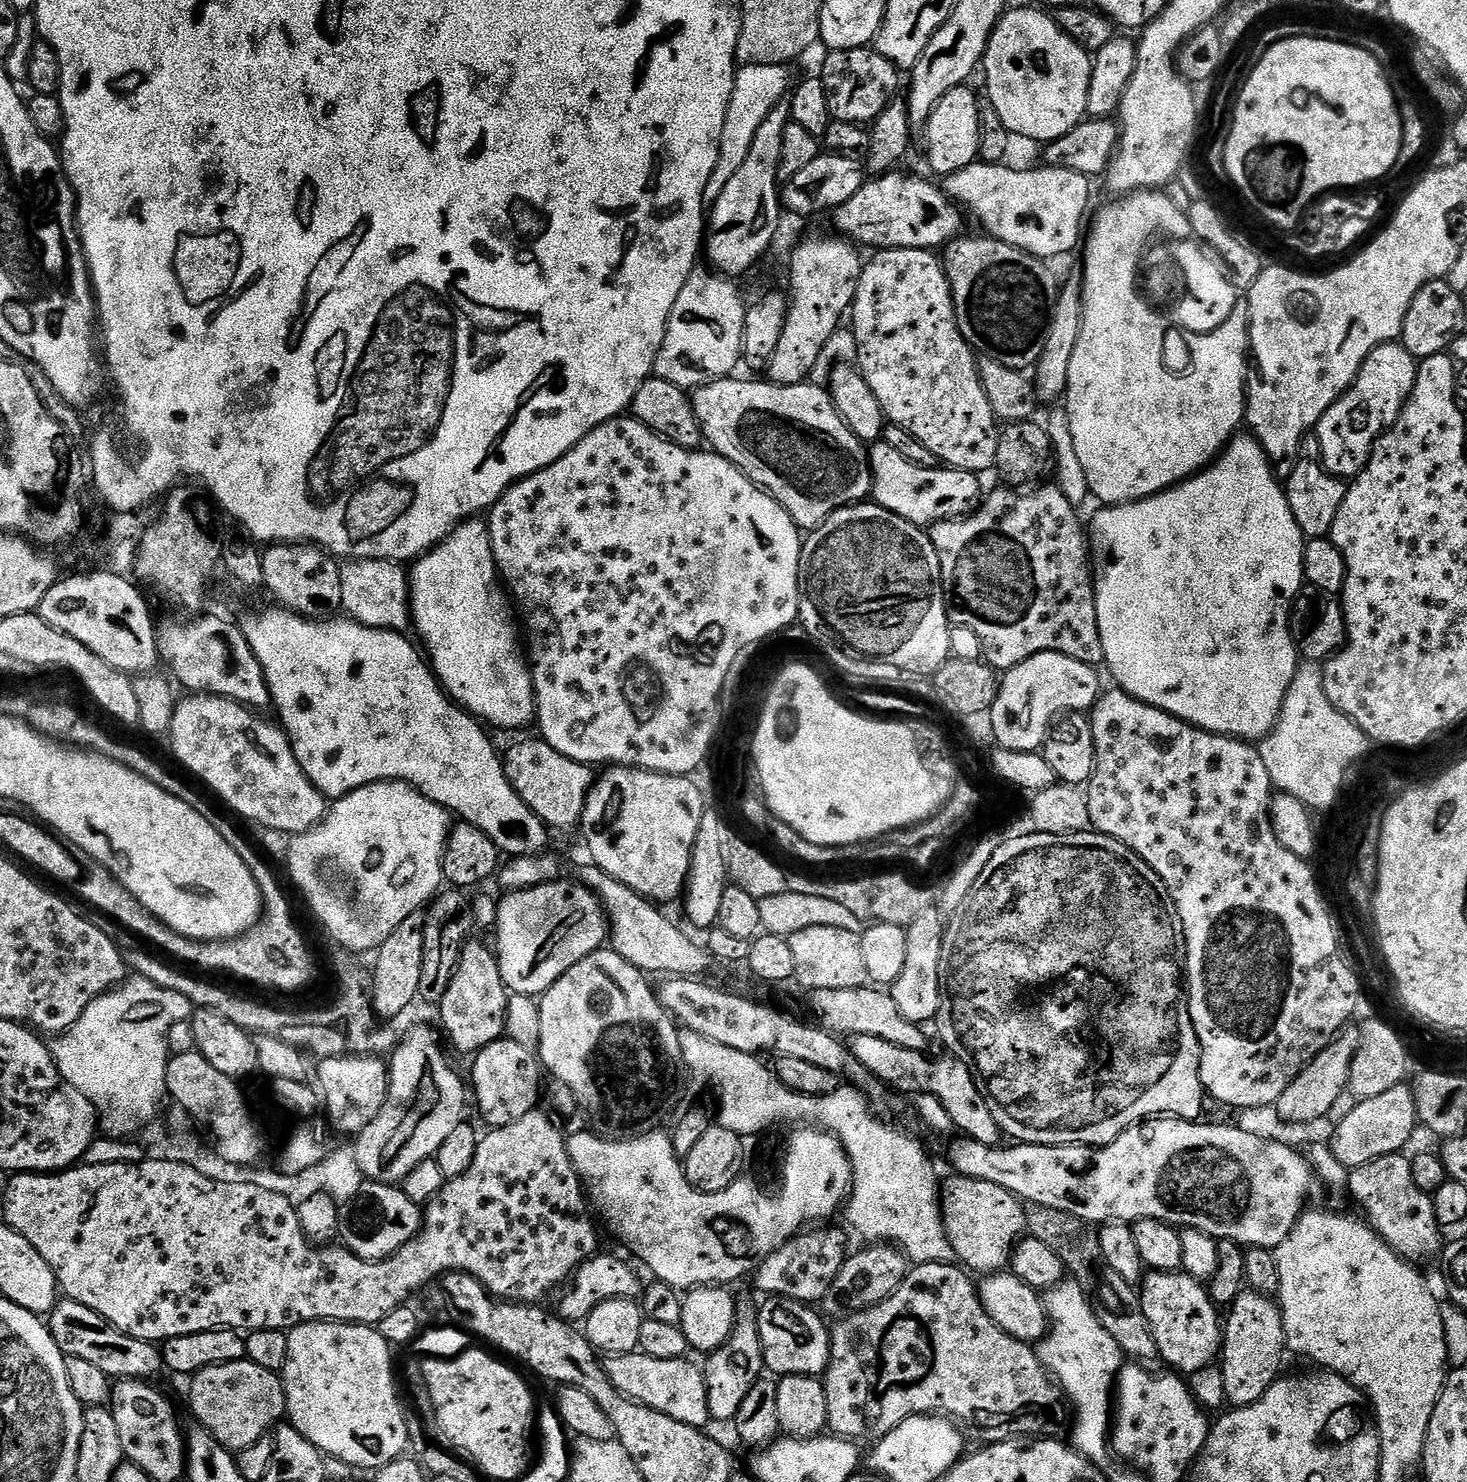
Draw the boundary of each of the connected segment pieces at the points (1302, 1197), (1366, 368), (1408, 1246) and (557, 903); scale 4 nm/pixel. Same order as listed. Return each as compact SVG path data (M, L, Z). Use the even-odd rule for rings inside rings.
M1149 1118L1127 1128L1117 1140L1110 1142L1105 1148L1086 1148L1082 1144L1049 1146L1047 1144L1022 1144L1019 1142L1013 1143L1011 1145L1013 1148L1004 1148L1005 1146L989 1146L977 1140L960 1138L961 1140L956 1140L949 1146L948 1160L956 1167L955 1171L961 1176L994 1182L994 1186L1002 1186L1006 1190L1010 1190L1014 1195L1020 1197L1021 1201L1028 1204L1050 1206L1050 1210L1066 1210L1093 1226L1103 1226L1109 1222L1119 1222L1131 1226L1138 1220L1157 1220L1158 1222L1166 1222L1177 1230L1186 1228L1202 1230L1202 1234L1210 1234L1218 1242L1233 1240L1235 1244L1248 1248L1271 1248L1274 1250L1282 1242L1286 1242L1290 1230L1294 1230L1294 1226L1306 1211L1304 1203L1307 1202L1312 1187L1318 1184L1318 1177L1312 1171L1307 1155L1303 1151L1295 1152L1288 1144L1279 1144L1276 1140L1267 1140L1266 1137L1259 1136L1256 1132L1247 1132L1244 1128L1231 1128L1228 1124L1204 1123L1179 1118Z
M1399 342L1378 346L1368 355L1355 382L1344 395L1337 398L1330 410L1326 410L1326 414L1322 414L1314 429L1315 443L1320 445L1318 459L1330 475L1348 482L1362 471L1377 438L1404 409L1410 390L1414 390L1417 367L1416 357L1407 352Z
M1399 1152L1386 1154L1382 1158L1374 1158L1374 1162L1366 1162L1366 1166L1351 1169L1346 1188L1352 1191L1353 1198L1360 1203L1367 1223L1409 1264L1420 1266L1423 1260L1435 1261L1439 1257L1442 1251L1442 1229L1434 1214L1434 1202L1429 1193L1418 1190L1418 1182L1414 1182L1412 1161L1407 1155Z
M561 878L554 884L543 884L521 892L509 892L503 899L498 903L494 951L500 961L504 986L509 993L533 998L543 996L550 986L554 986L554 982L558 982L558 978L562 978L562 974L566 974L566 970L570 970L570 966L582 962L582 958L605 947L609 939L608 921L599 900L589 888L579 882L571 884L567 878Z

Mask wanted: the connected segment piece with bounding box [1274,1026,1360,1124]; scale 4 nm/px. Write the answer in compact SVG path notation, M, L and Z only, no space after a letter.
M1349 1026L1322 1050L1303 1070L1282 1090L1282 1098L1278 1098L1274 1105L1274 1112L1277 1112L1288 1124L1312 1124L1320 1120L1340 1100L1340 1095L1345 1095L1348 1087L1348 1075L1350 1066L1354 1062L1354 1054L1358 1050L1360 1041L1360 1028Z

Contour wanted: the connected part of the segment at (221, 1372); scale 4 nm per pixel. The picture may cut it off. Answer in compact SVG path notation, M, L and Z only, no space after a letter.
M246 1358L197 1372L191 1377L190 1384L192 1389L188 1392L188 1400L196 1415L195 1423L210 1430L210 1434L214 1434L214 1438L233 1454L254 1446L258 1438L285 1419L288 1403L284 1397L283 1379Z

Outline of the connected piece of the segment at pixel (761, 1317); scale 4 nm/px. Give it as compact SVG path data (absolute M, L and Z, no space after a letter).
M769 1296L758 1308L758 1330L764 1347L764 1366L773 1377L823 1377L832 1357L830 1328L815 1307L790 1298Z

